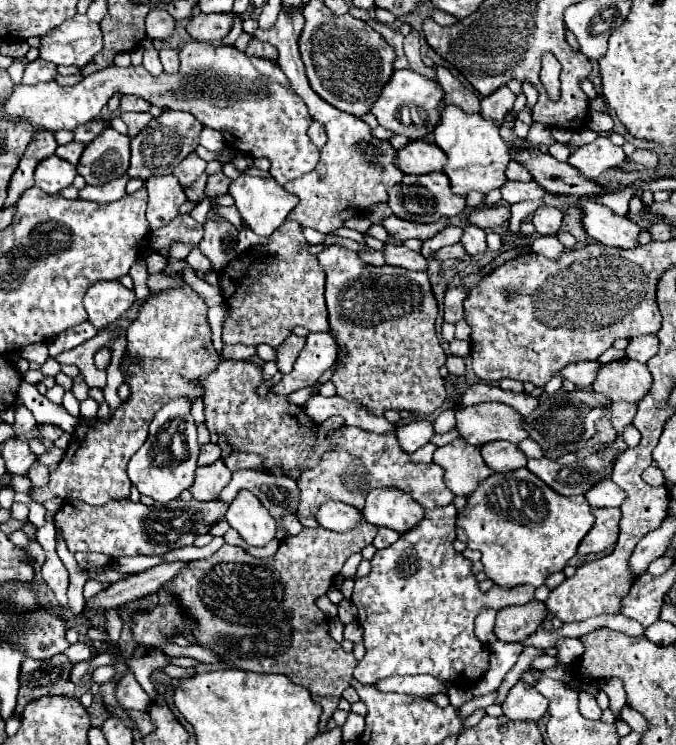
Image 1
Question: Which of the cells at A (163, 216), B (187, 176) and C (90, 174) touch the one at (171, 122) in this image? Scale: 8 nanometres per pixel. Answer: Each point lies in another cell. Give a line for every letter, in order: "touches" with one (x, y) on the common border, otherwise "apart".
A: touches (157, 176)
B: touches (181, 160)
C: touches (129, 155)

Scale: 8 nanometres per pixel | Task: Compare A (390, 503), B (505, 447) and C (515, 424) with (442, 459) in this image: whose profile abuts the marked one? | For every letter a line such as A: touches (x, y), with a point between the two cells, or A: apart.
A: apart
B: touches (484, 461)
C: touches (468, 442)

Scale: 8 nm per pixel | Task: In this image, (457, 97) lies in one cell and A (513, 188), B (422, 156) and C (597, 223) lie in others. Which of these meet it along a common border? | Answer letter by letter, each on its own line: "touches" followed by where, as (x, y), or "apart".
A: apart
B: apart
C: apart

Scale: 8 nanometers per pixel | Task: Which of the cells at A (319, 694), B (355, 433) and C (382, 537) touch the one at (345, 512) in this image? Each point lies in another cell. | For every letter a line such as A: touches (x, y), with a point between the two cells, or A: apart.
A: touches (340, 531)
B: touches (337, 501)
C: apart

